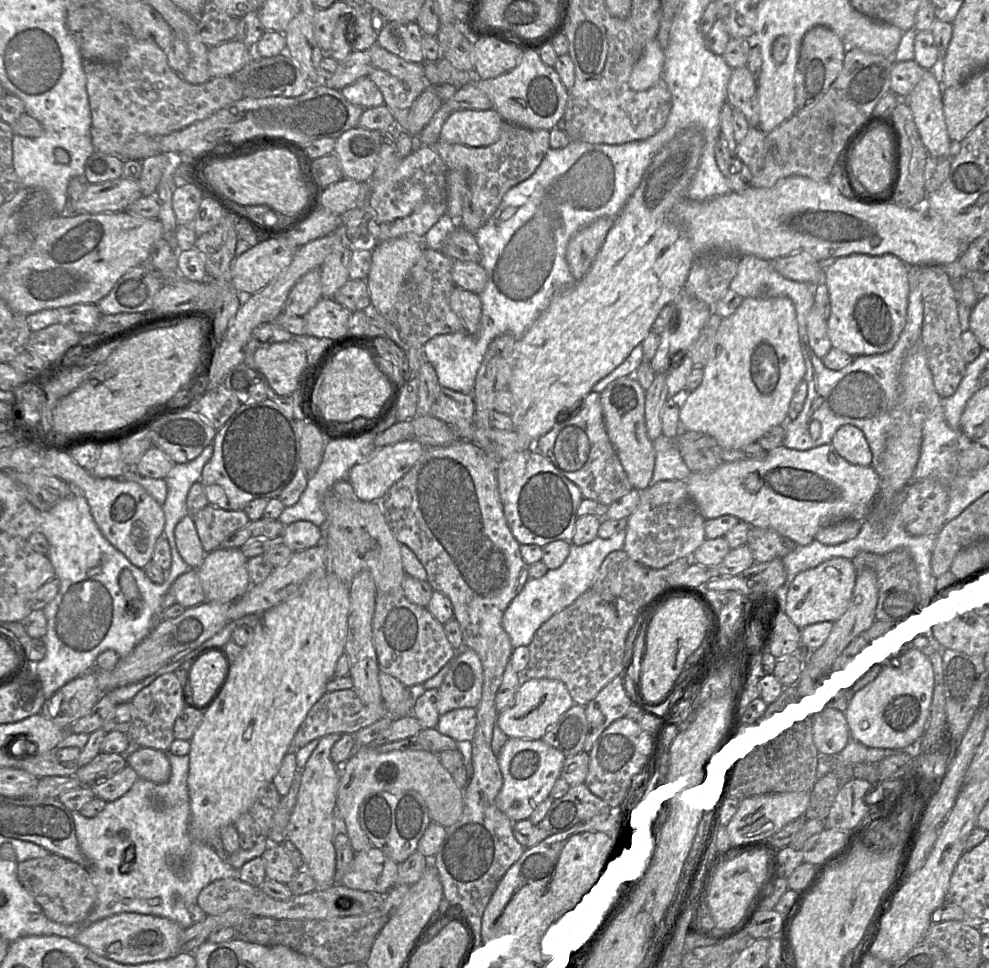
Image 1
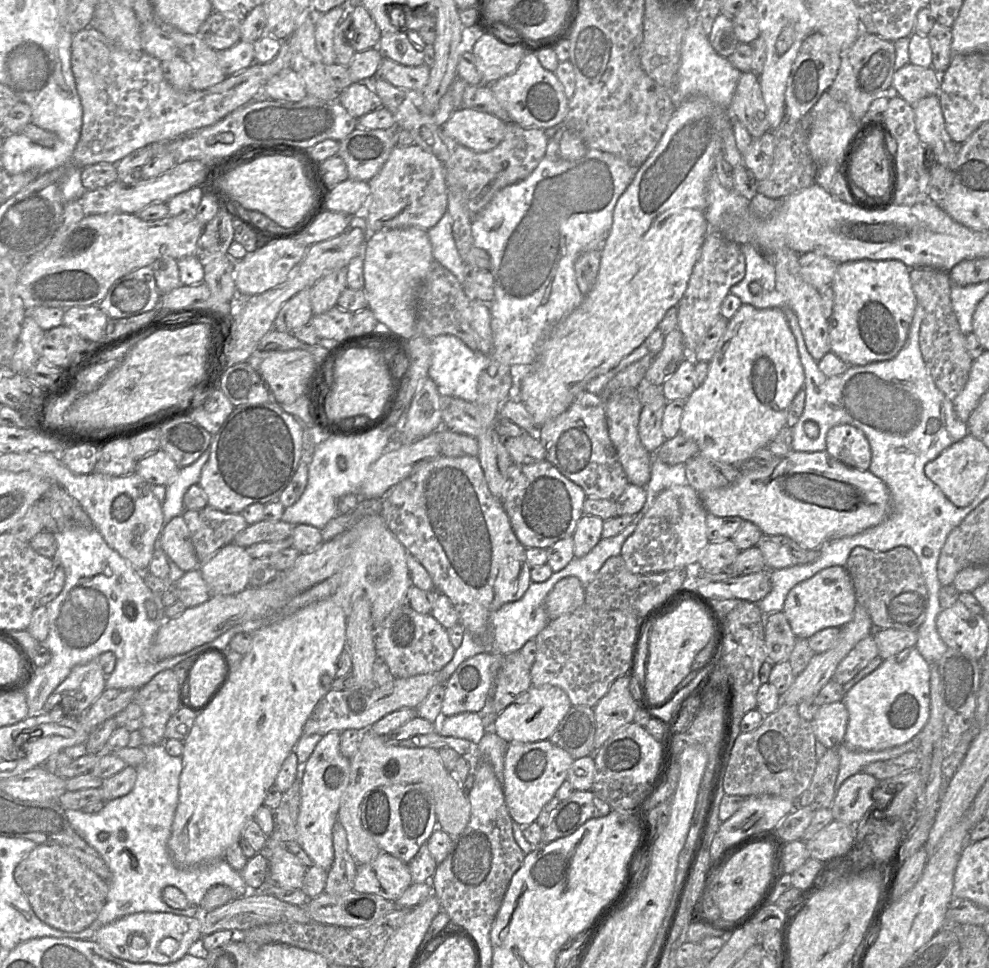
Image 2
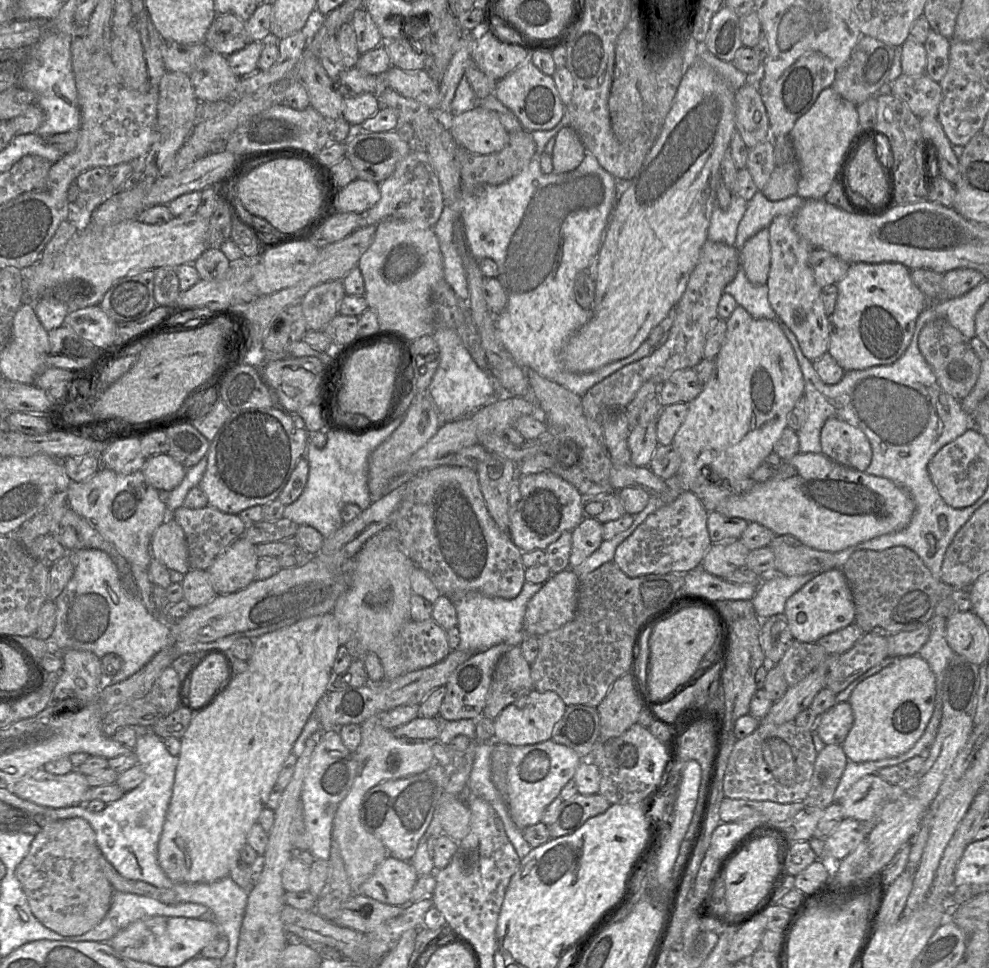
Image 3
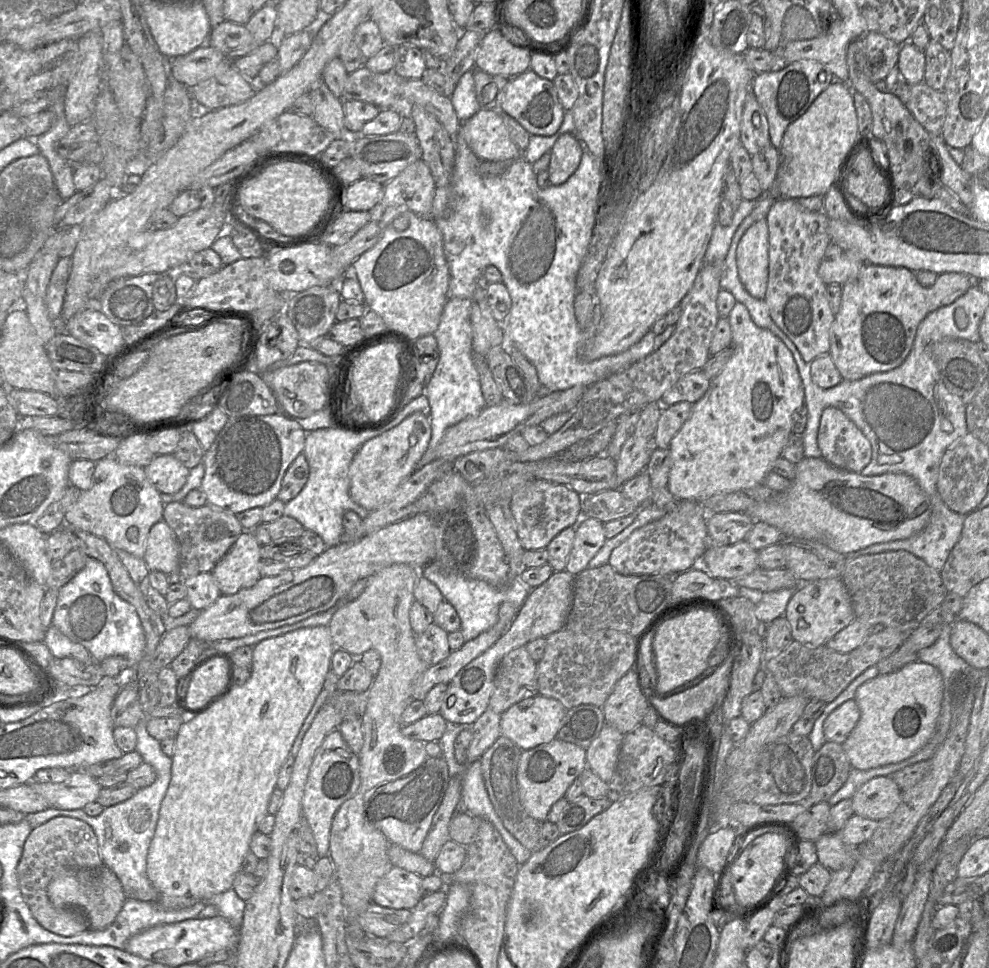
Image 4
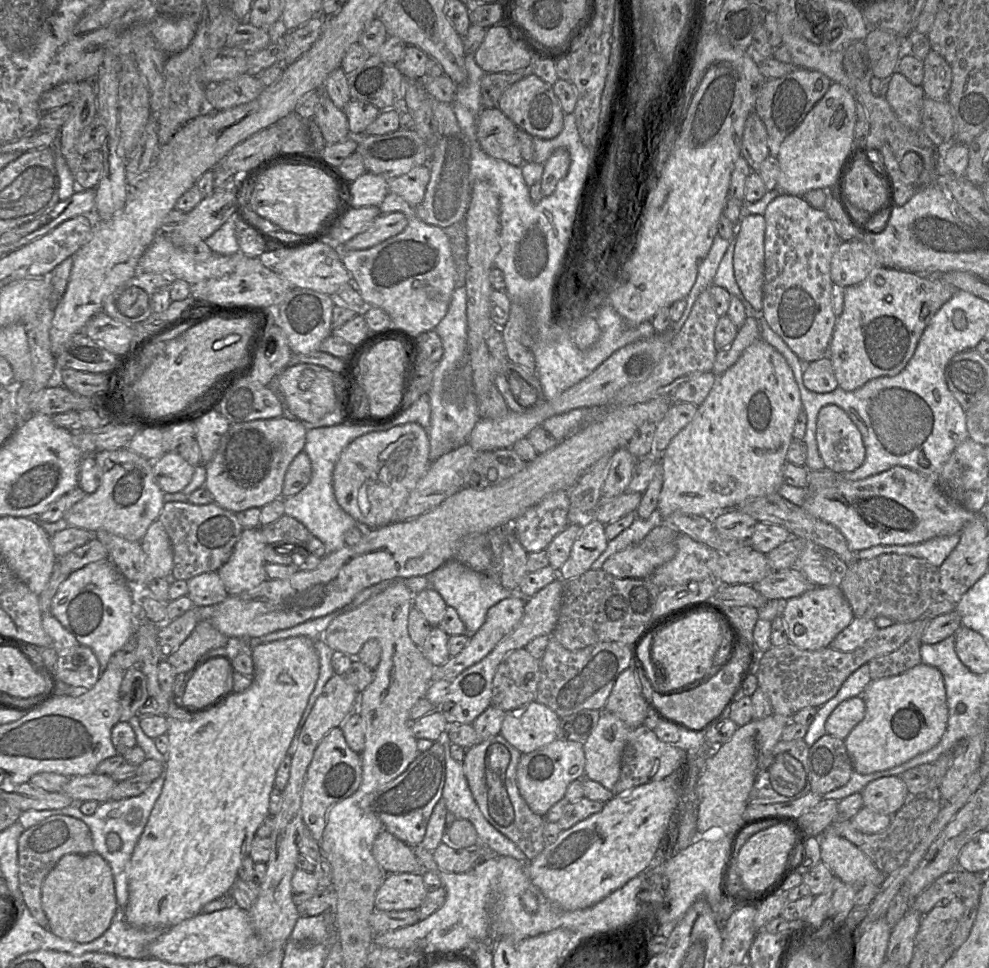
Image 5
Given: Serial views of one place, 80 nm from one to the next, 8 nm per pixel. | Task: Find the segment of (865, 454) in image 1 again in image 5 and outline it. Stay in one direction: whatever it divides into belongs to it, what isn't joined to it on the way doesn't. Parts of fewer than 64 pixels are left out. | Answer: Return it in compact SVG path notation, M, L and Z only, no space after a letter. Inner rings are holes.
M826 405L818 413L816 441L825 468L849 473L865 459L865 447L858 428L837 405Z

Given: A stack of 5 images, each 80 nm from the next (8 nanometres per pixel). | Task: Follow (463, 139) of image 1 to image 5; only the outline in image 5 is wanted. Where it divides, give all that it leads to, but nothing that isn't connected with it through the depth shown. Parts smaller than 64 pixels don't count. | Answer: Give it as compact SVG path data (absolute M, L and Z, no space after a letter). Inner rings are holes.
M498 107L483 108L477 116L477 137L490 156L522 167L524 159L517 138L517 125Z

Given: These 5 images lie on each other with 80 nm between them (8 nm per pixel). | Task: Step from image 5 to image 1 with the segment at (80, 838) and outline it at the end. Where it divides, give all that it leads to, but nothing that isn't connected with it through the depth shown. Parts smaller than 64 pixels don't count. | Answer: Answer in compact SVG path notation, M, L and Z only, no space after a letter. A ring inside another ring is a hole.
M57 854L25 860L18 865L17 877L22 886L41 906L52 921L64 925L81 922L93 910L97 890L88 870L82 865Z

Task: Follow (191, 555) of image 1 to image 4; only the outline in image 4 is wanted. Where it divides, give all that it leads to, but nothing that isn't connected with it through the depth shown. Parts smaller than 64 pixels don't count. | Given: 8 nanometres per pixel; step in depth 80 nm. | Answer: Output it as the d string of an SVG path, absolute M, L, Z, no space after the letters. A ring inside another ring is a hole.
M163 520L154 524L146 540L144 561L150 571L178 573L179 543L175 532Z

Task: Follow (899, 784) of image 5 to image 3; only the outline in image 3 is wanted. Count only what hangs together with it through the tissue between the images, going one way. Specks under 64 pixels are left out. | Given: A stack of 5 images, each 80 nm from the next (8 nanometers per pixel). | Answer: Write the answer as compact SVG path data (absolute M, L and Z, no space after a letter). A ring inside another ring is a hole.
M866 775L858 780L837 802L841 805L844 818L857 821L872 819L886 801L891 799L893 785L877 775Z

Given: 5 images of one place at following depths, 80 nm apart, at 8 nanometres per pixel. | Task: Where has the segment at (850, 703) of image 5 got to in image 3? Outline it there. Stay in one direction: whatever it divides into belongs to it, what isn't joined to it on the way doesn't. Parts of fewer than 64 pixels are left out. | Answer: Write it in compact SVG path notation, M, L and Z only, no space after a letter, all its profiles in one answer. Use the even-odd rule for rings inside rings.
M849 702L833 705L824 713L816 716L814 730L825 745L842 746L854 723L853 710Z

